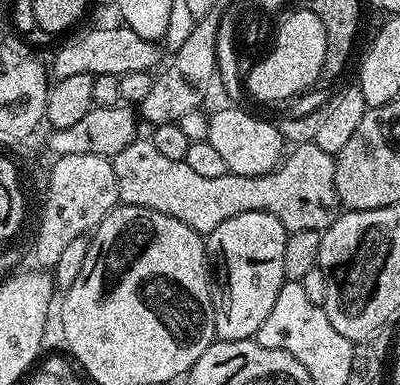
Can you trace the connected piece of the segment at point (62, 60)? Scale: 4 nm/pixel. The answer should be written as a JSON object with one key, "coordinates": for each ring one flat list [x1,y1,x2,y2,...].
{"coordinates":[[118,25,118,27,101,27,80,31,70,34,66,38,68,40,54,55,53,69,51,65,51,75,54,80,75,77,75,73,87,73,92,76,123,76,140,71,152,72,160,66,162,48,152,39,139,37,134,30,127,26]]}

